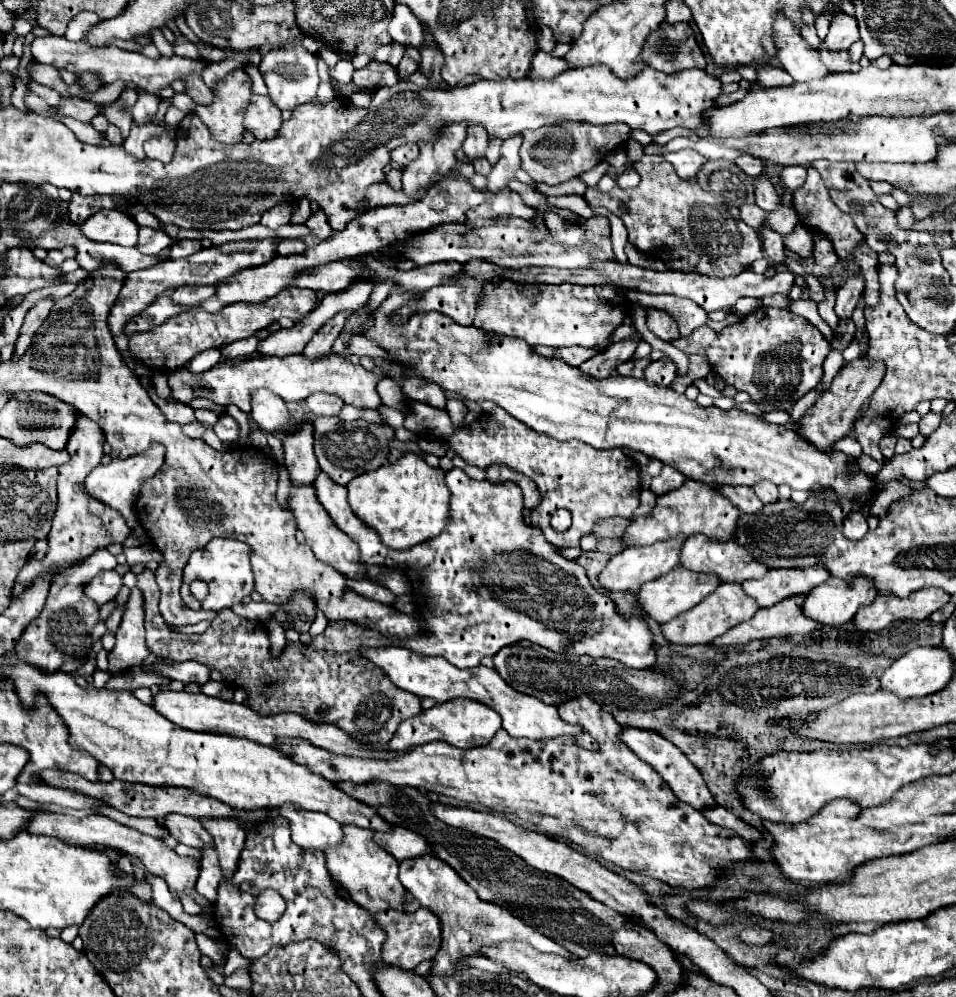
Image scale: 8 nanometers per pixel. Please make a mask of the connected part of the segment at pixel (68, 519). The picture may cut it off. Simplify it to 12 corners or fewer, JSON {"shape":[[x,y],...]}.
{"shape":[[76,413],[58,467],[58,509],[48,553],[16,577],[14,597],[32,581],[124,543],[118,511],[84,493],[100,463],[104,435]]}

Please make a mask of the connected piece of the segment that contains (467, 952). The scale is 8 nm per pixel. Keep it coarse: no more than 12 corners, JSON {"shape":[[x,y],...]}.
{"shape":[[434,855],[400,883],[442,921],[428,975],[448,977],[488,943],[524,941],[574,959]]}

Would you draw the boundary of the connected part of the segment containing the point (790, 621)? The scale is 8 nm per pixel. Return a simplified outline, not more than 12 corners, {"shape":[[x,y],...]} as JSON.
{"shape":[[804,595],[758,609],[708,645],[808,635],[820,625],[802,615]]}

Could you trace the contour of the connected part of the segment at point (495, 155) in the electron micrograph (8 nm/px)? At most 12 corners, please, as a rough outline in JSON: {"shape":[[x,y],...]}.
{"shape":[[490,139],[486,159],[494,166],[500,159],[502,140]]}

